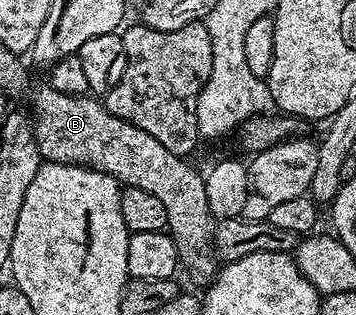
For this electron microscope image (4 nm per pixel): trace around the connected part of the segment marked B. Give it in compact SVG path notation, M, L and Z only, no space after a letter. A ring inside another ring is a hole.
M50 86L35 96L35 112L33 111L33 127L35 129L35 146L40 157L52 164L79 164L83 168L95 168L119 181L120 185L128 188L149 190L165 206L167 215L166 231L174 238L179 251L179 262L182 271L191 275L191 280L200 286L206 285L217 271L217 257L210 243L202 244L195 236L203 236L212 231L213 217L205 202L204 173L187 165L188 161L182 156L175 156L153 134L145 134L137 126L117 118L98 99L90 95L69 96L53 90Z

